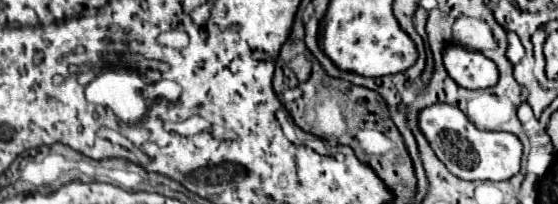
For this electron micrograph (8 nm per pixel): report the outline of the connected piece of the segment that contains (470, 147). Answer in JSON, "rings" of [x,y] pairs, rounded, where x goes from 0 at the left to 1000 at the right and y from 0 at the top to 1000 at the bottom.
{"rings":[[[780,505],[751,544],[751,632],[769,691],[772,730],[787,770],[787,789],[819,868],[833,887],[905,887],[930,848],[937,711],[919,652],[887,652],[855,632],[826,534]]]}

